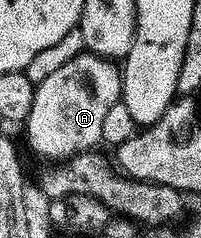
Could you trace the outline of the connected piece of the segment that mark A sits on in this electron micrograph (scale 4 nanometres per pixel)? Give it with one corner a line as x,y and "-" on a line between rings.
92,54
65,66
61,74
53,74
49,82
38,85
32,113
23,128
25,152
20,153
18,171
37,174
79,156
100,153
110,139
108,126
113,106
121,98
119,76
115,68

